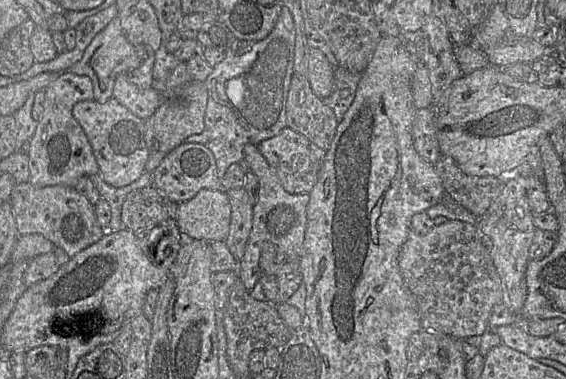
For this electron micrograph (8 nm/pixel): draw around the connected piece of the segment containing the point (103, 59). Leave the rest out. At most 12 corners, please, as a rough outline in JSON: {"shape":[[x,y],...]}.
{"shape":[[114,17],[68,71],[88,76],[94,100],[139,65],[138,45]]}

